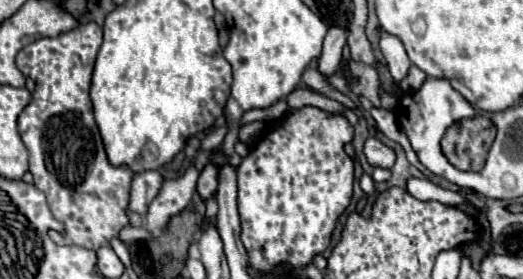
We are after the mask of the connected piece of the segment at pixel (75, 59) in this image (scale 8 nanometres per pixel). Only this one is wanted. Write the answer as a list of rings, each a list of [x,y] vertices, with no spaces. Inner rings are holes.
[[[89,22],[57,38],[35,40],[17,54],[17,68],[25,76],[37,82],[29,106],[19,116],[19,134],[25,148],[29,150],[29,172],[33,174],[35,186],[47,196],[51,214],[65,224],[63,232],[49,230],[49,238],[59,246],[81,246],[89,250],[99,250],[101,246],[109,246],[111,240],[119,238],[119,232],[129,226],[127,206],[133,182],[131,170],[127,170],[125,166],[115,168],[109,164],[101,144],[99,130],[93,120],[89,88],[101,40],[103,40],[103,30],[97,24]]]

